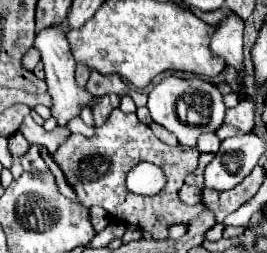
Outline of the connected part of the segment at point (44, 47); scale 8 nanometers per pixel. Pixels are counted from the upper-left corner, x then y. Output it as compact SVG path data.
M60 26L56 28L46 28L44 32L38 32L36 38L34 38L34 44L32 44L38 52L40 52L40 58L42 58L42 64L44 64L44 72L46 72L46 82L48 82L48 92L50 96L54 98L54 106L50 108L54 118L58 120L58 126L66 126L66 122L74 116L80 114L80 108L82 106L90 106L92 104L92 94L88 94L86 90L80 90L76 88L76 82L74 82L74 68L76 68L76 62L70 54L70 46L68 46L68 40L64 36L64 30Z

